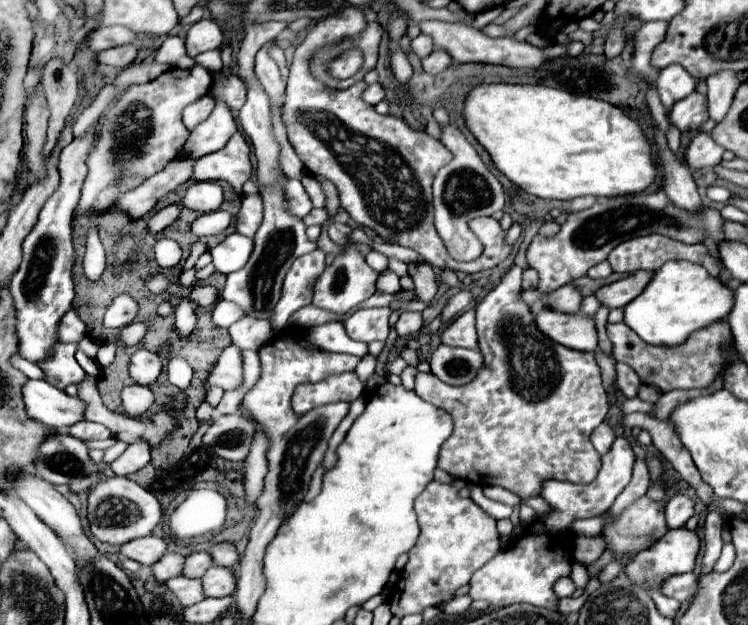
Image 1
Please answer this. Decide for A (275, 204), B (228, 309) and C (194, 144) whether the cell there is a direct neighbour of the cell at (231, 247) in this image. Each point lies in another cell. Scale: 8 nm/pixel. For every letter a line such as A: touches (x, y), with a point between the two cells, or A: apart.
A: touches (247, 260)
B: apart
C: apart

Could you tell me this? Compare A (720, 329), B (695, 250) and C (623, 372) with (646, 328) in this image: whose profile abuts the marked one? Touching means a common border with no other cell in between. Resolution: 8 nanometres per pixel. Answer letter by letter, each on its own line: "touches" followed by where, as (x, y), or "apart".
A: touches (668, 345)
B: touches (691, 263)
C: apart

